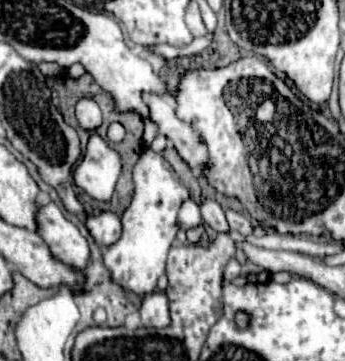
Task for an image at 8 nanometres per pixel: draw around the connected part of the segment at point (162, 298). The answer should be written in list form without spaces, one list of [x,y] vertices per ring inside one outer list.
[[[164,292],[148,294],[140,306],[140,316],[142,316],[142,324],[146,324],[146,326],[166,328],[170,324],[166,294]]]

